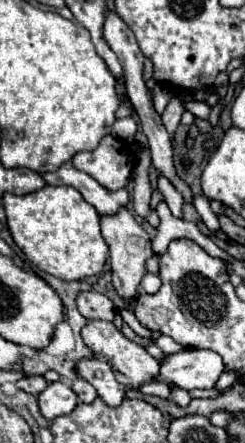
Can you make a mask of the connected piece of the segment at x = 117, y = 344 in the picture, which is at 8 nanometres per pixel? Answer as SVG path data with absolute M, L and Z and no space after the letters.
M99 319L87 321L85 327L81 329L81 339L93 351L93 357L107 361L113 367L117 381L131 387L131 389L137 389L143 383L151 383L153 375L157 375L157 371L159 371L157 359L151 357L141 345L129 341L111 321L99 321Z

